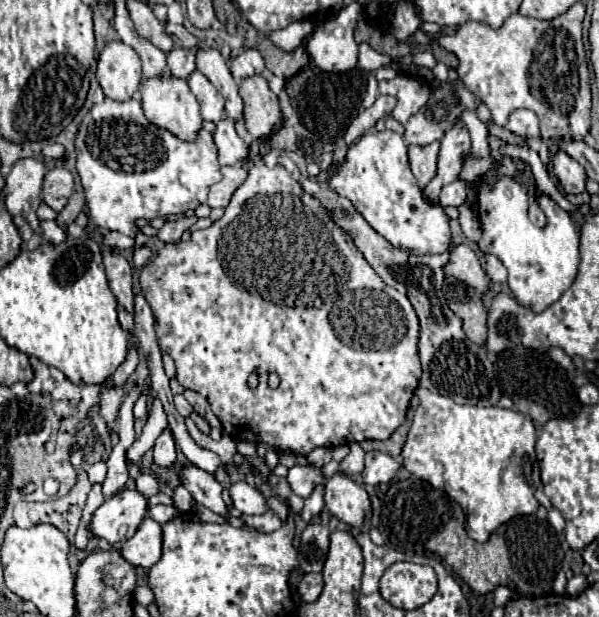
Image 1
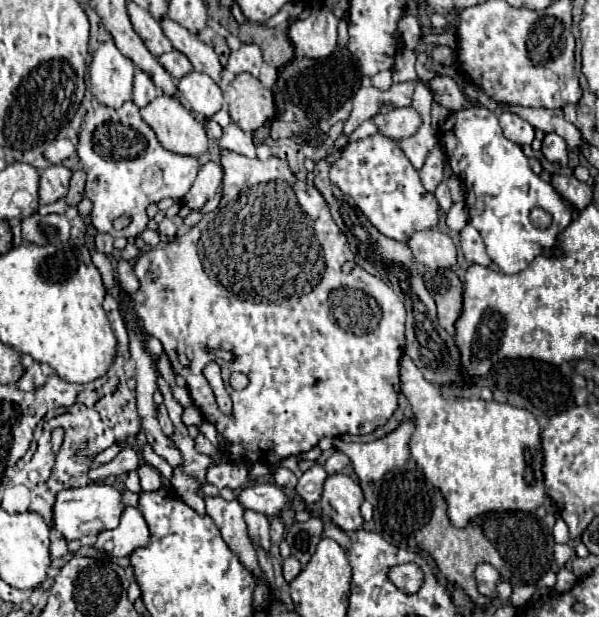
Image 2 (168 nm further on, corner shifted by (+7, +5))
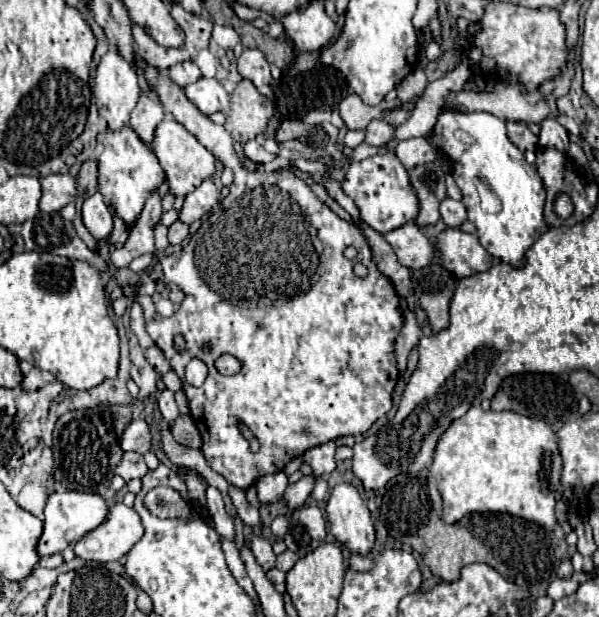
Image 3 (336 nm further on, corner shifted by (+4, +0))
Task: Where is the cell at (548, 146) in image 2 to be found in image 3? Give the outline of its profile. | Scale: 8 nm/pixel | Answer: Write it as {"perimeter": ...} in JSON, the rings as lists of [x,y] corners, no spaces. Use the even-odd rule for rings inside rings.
{"perimeter":[[[543,120],[541,122],[539,144],[543,148],[555,148],[561,154],[567,154],[567,150],[569,150],[569,134],[557,120]]]}

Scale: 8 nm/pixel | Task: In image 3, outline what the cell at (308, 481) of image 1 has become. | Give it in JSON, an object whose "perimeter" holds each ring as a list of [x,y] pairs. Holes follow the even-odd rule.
{"perimeter":[[[275,472],[275,474],[267,474],[261,476],[257,482],[257,496],[261,502],[277,502],[281,498],[281,494],[285,492],[285,488],[289,486],[289,480],[285,476],[285,472]]]}

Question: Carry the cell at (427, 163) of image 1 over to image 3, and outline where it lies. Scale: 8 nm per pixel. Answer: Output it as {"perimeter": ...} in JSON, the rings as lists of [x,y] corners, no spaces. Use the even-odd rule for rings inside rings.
{"perimeter":[[[409,138],[397,144],[395,154],[407,170],[413,170],[413,166],[433,162],[437,158],[437,148],[427,138]]]}

